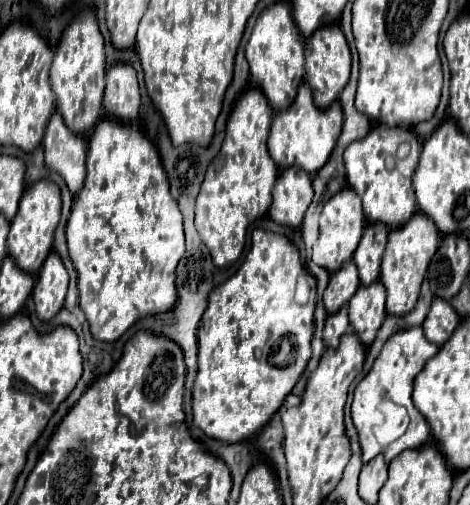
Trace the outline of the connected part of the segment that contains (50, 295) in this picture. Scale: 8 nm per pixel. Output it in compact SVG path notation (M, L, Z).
M56 251L48 255L48 261L44 261L44 269L40 269L36 287L34 287L34 303L36 313L40 319L52 319L60 307L64 305L68 289L68 271L64 269L64 263L60 257L56 257Z

